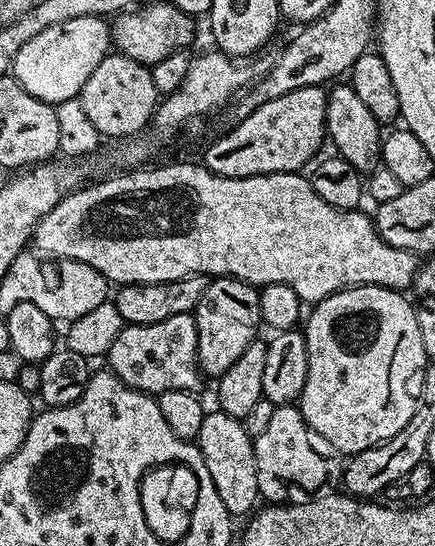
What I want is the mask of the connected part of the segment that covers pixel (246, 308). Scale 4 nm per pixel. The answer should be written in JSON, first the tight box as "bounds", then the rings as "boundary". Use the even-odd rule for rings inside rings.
{"bounds":[195,277,261,377],"boundary":[[[216,277],[209,282],[202,293],[195,312],[198,325],[198,361],[200,370],[205,376],[219,377],[242,357],[242,349],[257,338],[261,330],[260,292],[251,283],[243,283],[241,279]]]}

